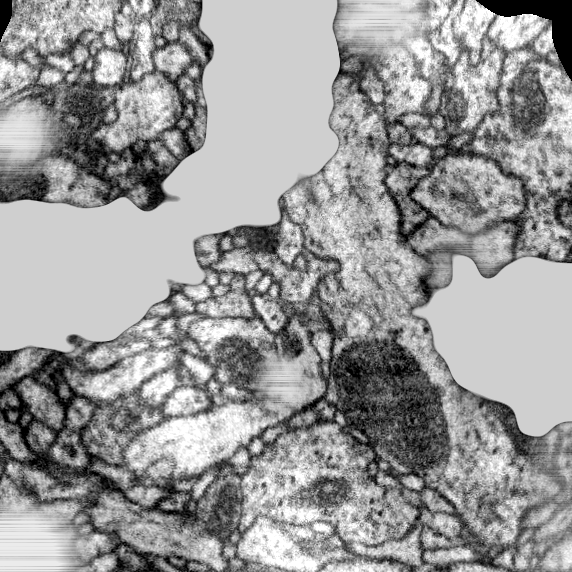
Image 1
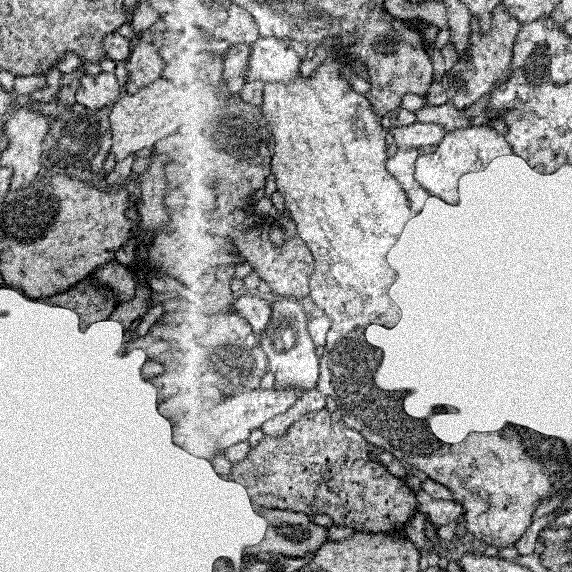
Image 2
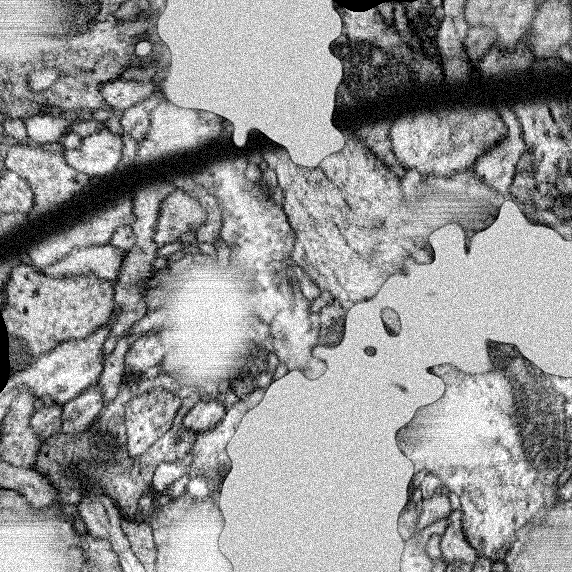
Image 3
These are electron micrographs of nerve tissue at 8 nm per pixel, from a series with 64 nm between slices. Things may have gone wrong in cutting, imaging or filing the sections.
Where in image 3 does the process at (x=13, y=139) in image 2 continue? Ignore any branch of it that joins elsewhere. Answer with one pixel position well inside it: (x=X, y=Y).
(x=48, y=178)

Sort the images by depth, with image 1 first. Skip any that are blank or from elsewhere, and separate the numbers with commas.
1, 2, 3

